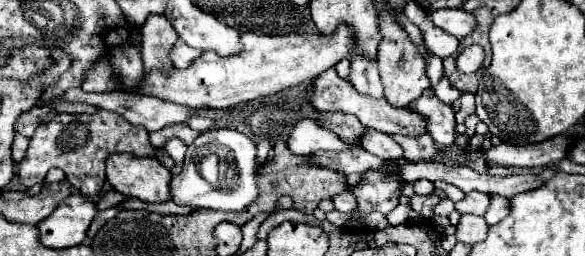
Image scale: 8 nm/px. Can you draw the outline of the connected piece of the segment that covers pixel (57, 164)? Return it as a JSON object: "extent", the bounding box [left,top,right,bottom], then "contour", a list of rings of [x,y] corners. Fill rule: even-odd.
{"extent":[16,110,156,200],"contour":[[[98,110],[96,114],[56,114],[50,122],[40,124],[30,138],[30,146],[20,164],[16,164],[16,176],[24,188],[32,188],[42,182],[50,168],[62,168],[68,182],[86,198],[98,200],[106,178],[106,160],[110,154],[132,154],[138,158],[154,156],[156,150],[148,140],[146,128],[138,128],[126,122],[116,112]]]}

